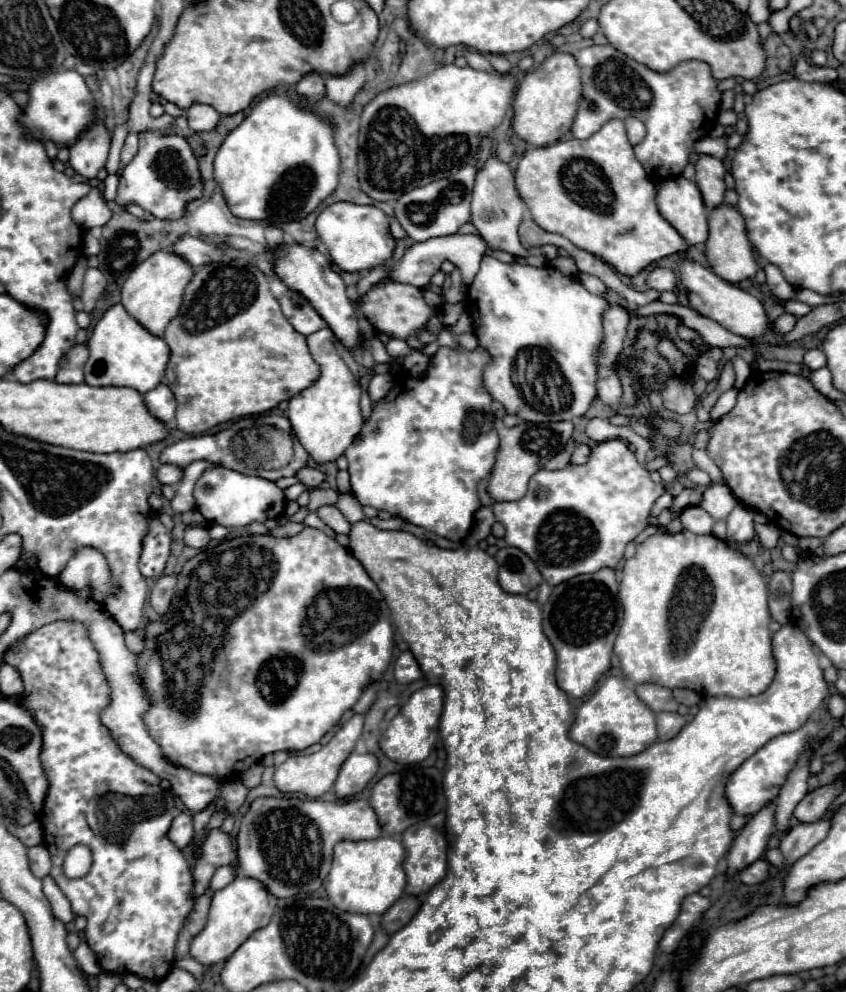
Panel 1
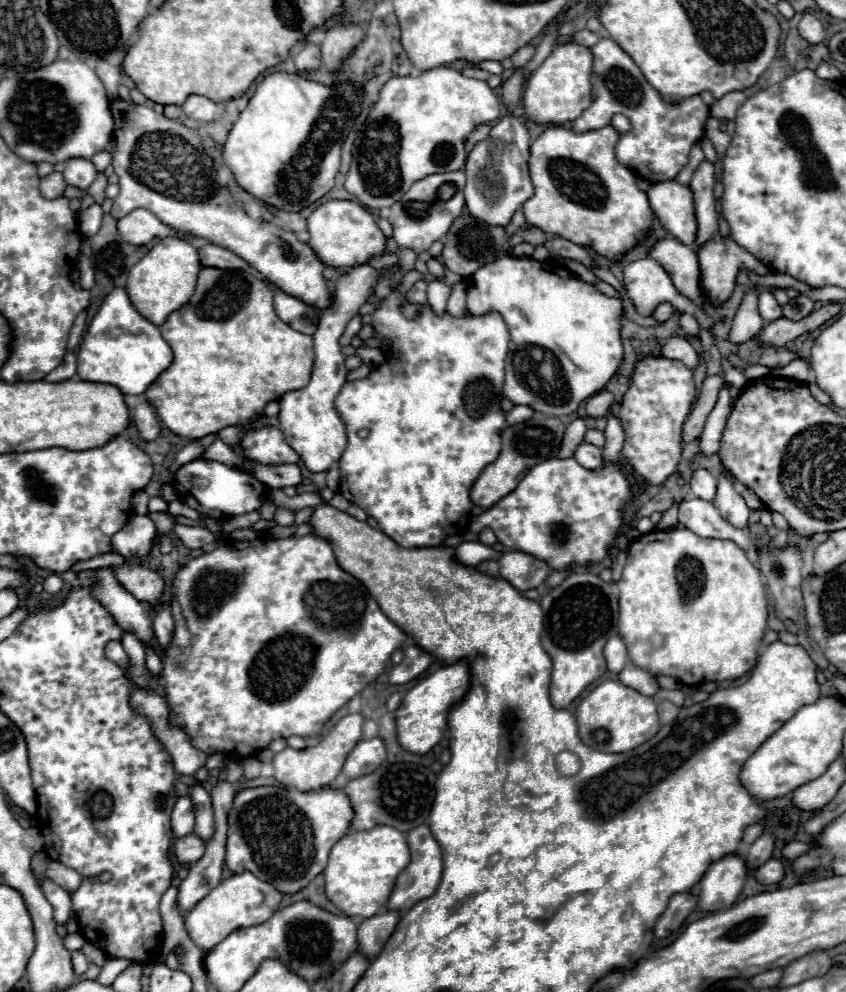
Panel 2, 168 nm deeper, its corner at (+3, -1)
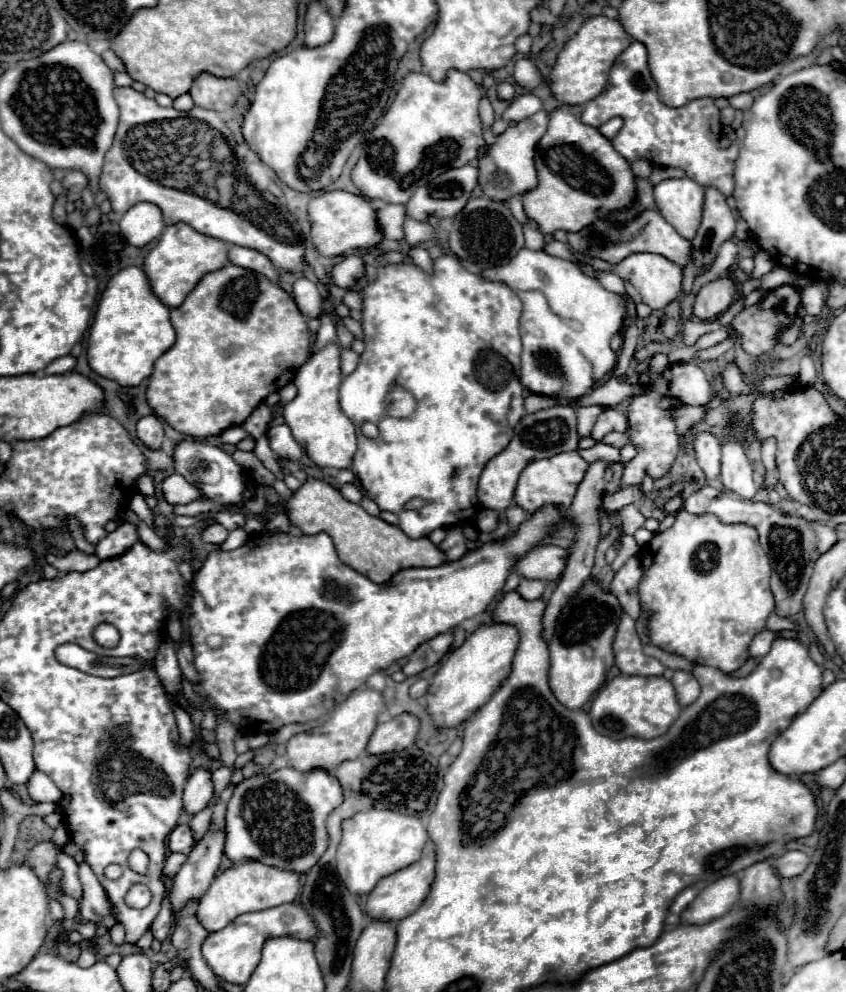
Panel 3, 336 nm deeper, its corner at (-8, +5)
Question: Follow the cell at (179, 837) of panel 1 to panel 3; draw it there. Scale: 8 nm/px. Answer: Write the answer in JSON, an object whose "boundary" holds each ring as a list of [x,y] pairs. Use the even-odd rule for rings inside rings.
{"boundary":[[[197,768],[187,778],[185,790],[183,790],[183,804],[189,814],[195,814],[207,806],[207,802],[213,796],[213,782],[211,782],[211,770]]]}

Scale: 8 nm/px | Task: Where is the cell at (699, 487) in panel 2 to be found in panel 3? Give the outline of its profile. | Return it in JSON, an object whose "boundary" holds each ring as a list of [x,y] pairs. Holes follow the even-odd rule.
{"boundary":[[[697,432],[693,438],[693,448],[699,466],[707,474],[707,478],[717,478],[721,468],[721,446],[719,438],[711,432]]]}

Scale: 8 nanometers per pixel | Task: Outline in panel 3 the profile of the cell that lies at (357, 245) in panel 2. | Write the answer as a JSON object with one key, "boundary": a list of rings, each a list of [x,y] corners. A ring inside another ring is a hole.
{"boundary":[[[343,190],[323,192],[309,202],[309,222],[311,222],[311,242],[321,256],[341,256],[355,248],[373,248],[381,242],[383,234],[377,226],[377,214],[371,204],[357,194]]]}

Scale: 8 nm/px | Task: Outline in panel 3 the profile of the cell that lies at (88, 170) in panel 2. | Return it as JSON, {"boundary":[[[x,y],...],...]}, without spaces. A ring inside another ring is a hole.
{"boundary":[[[69,170],[69,172],[65,174],[65,178],[61,180],[61,184],[63,184],[63,188],[65,188],[67,192],[79,194],[79,192],[81,192],[81,190],[87,186],[87,178],[85,178],[81,172]]]}

